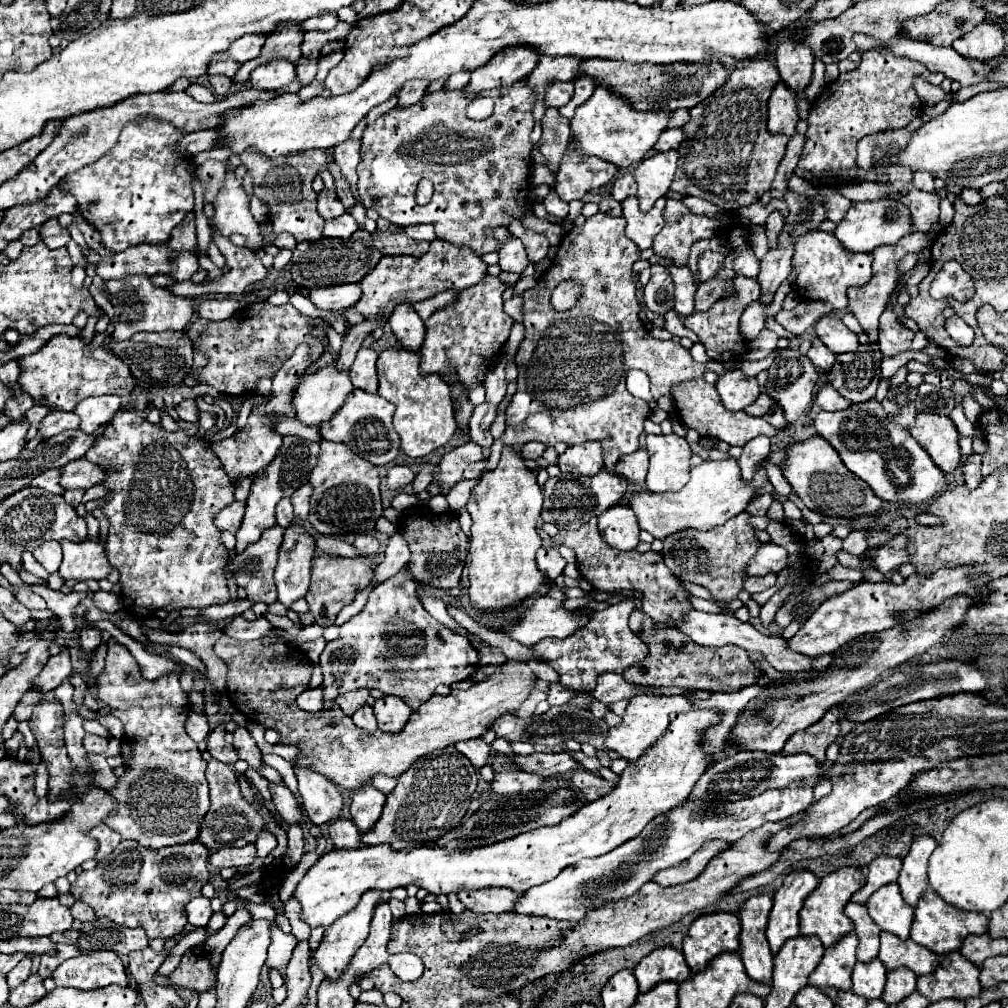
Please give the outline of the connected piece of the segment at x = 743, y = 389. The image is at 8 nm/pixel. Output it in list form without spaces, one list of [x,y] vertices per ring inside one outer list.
[[[733,369],[717,379],[717,393],[729,411],[741,411],[751,405],[761,393],[755,377],[743,375],[739,369]]]

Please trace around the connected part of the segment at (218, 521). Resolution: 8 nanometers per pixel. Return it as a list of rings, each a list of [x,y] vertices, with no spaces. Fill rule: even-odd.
[[[233,503],[233,505],[229,505],[229,507],[225,507],[225,509],[221,509],[219,513],[217,513],[217,517],[215,517],[215,527],[219,529],[219,531],[229,531],[229,533],[237,533],[237,529],[239,529],[239,525],[241,525],[241,517],[243,517],[243,513],[245,513],[245,507],[243,507],[245,503]]]

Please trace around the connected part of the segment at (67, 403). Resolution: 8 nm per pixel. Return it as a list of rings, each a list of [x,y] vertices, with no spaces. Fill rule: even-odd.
[[[55,335],[37,353],[19,357],[19,371],[19,391],[31,395],[35,403],[47,409],[73,411],[83,397],[105,393],[127,395],[135,387],[129,367],[119,357],[109,355],[101,347],[93,349],[91,345],[83,345],[79,337],[67,335]]]

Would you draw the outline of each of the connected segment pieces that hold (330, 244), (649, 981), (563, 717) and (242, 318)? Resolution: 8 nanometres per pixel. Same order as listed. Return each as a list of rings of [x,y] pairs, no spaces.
[[[359,229],[349,239],[335,239],[335,237],[323,237],[319,241],[305,241],[297,243],[297,249],[293,251],[291,259],[291,275],[297,281],[299,287],[313,289],[313,287],[325,287],[325,285],[341,285],[341,283],[359,283],[361,277],[365,277],[381,259],[383,255],[373,245],[371,233],[365,229]]]
[[[663,947],[663,949],[651,951],[635,967],[635,979],[639,983],[641,993],[651,991],[655,985],[659,985],[663,981],[683,983],[689,977],[691,977],[691,969],[687,967],[683,953],[673,947]]]
[[[575,705],[551,707],[547,713],[531,715],[529,719],[521,719],[517,715],[505,713],[505,715],[501,715],[501,719],[497,719],[495,733],[497,733],[497,737],[505,737],[507,741],[527,741],[527,743],[533,743],[539,747],[547,747],[551,751],[559,751],[565,747],[567,739],[575,739],[579,743],[589,743],[595,749],[609,753],[609,749],[605,747],[605,739],[609,735],[609,725],[603,719],[595,717],[591,711],[575,707]]]
[[[257,303],[253,307],[259,307],[257,315],[237,311],[237,315],[219,323],[193,317],[187,335],[193,342],[195,351],[201,351],[207,357],[207,365],[199,373],[189,373],[185,377],[185,383],[189,387],[205,383],[225,395],[245,395],[251,393],[261,379],[273,377],[301,343],[309,345],[313,361],[323,355],[323,341],[313,335],[313,329],[317,327],[321,331],[327,331],[331,325],[325,319],[307,317],[293,305],[275,307],[269,303]]]

